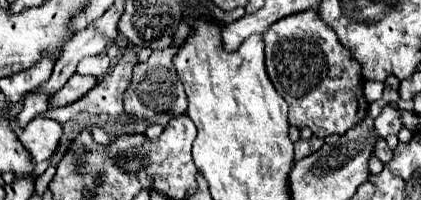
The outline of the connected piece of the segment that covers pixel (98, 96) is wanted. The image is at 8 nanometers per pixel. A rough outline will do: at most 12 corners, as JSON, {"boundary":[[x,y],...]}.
{"boundary":[[134,49],[80,101],[50,109],[48,117],[64,125],[78,113],[106,113],[132,121],[122,95],[132,79]]}

